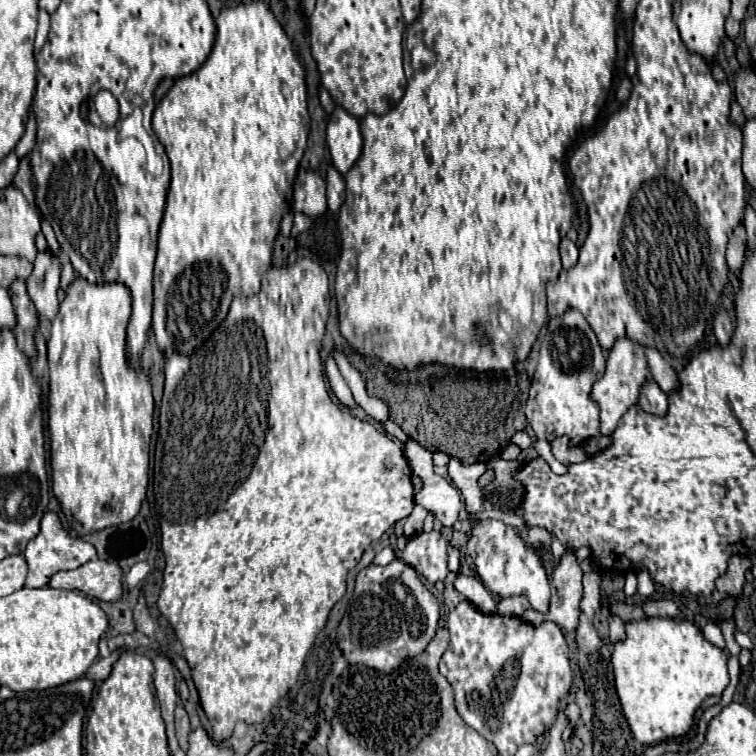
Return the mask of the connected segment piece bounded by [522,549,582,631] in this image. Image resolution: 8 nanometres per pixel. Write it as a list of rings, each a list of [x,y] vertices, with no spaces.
[[[566,549],[560,563],[552,575],[552,599],[546,613],[538,613],[534,609],[526,609],[522,619],[538,625],[542,621],[552,621],[562,629],[572,631],[578,623],[580,615],[580,595],[582,595],[582,569],[576,559],[574,549]]]

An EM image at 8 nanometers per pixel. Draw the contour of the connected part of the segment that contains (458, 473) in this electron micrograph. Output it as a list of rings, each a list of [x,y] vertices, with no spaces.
[[[450,459],[448,463],[448,475],[454,483],[454,487],[464,495],[466,501],[466,509],[472,517],[472,523],[476,523],[474,513],[482,511],[482,495],[480,495],[480,487],[478,487],[478,477],[486,471],[484,463],[474,463],[474,465],[462,465],[458,459]]]

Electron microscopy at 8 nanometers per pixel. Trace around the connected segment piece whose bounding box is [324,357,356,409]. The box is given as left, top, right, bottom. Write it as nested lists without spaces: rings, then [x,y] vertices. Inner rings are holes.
[[[326,357],[326,361],[324,361],[324,373],[326,373],[326,379],[330,383],[330,389],[338,397],[338,401],[344,407],[348,407],[348,409],[356,409],[356,401],[354,401],[354,397],[350,393],[350,387],[346,385],[346,381],[340,375],[340,371],[338,371],[338,367],[336,367],[336,363],[334,363],[332,357]]]

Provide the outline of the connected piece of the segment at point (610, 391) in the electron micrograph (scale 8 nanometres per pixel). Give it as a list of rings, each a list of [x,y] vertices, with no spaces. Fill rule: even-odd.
[[[628,337],[618,339],[614,343],[614,347],[610,349],[610,357],[606,361],[606,373],[600,381],[596,381],[592,397],[596,399],[596,403],[600,405],[600,433],[602,435],[612,435],[620,417],[638,403],[640,397],[640,389],[642,385],[648,381],[650,371],[648,371],[648,363],[646,363],[646,355],[644,355],[644,347],[640,343],[630,341]]]

